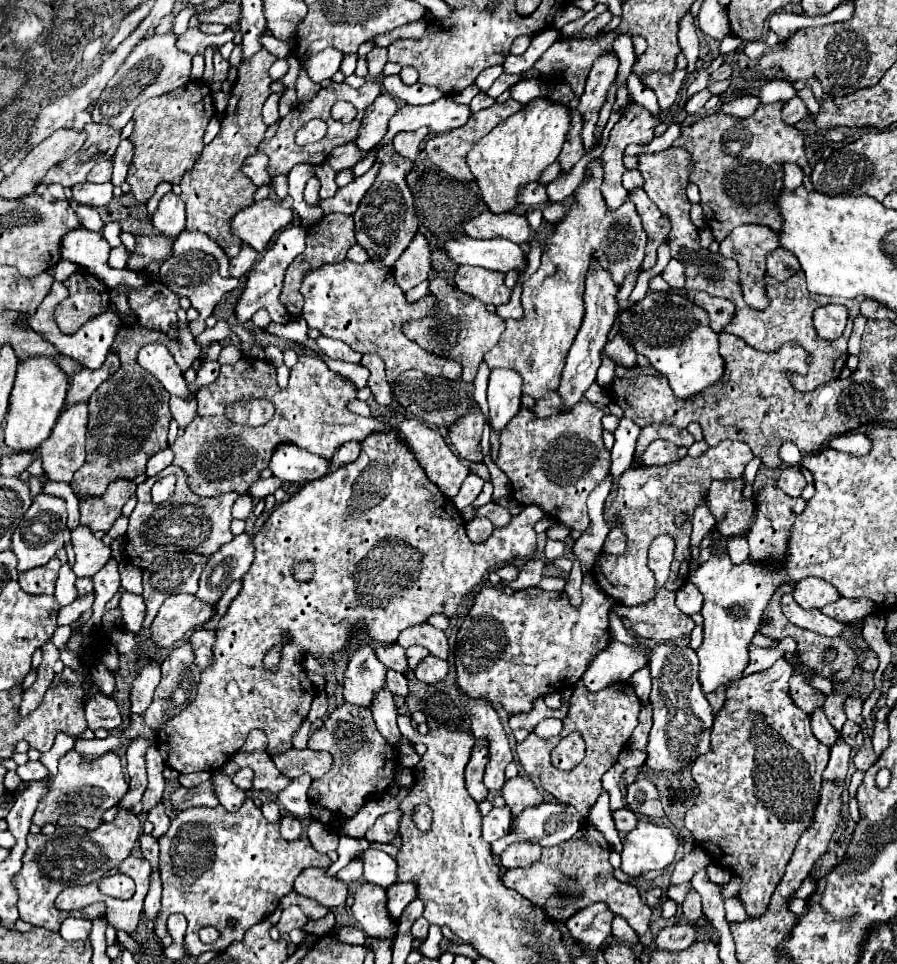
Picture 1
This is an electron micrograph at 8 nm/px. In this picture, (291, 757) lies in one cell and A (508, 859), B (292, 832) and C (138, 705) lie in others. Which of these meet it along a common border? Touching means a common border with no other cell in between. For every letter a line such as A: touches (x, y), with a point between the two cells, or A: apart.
A: apart
B: apart
C: apart

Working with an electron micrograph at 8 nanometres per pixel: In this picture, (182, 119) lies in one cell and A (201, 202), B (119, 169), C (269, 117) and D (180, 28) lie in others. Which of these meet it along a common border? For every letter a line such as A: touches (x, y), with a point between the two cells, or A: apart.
A: touches (193, 165)
B: touches (132, 157)
C: apart
D: apart

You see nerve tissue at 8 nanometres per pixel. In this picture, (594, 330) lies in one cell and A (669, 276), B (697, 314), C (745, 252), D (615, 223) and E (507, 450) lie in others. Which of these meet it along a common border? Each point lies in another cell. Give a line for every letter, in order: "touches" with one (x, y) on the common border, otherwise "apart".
A: apart
B: touches (615, 316)
C: apart
D: touches (583, 306)
E: touches (574, 406)

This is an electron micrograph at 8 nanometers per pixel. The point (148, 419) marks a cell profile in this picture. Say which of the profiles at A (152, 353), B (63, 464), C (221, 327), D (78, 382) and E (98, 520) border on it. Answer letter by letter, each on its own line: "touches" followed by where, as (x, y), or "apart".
A: touches (149, 371)
B: touches (85, 443)
C: touches (197, 343)
D: touches (110, 376)
E: touches (106, 486)

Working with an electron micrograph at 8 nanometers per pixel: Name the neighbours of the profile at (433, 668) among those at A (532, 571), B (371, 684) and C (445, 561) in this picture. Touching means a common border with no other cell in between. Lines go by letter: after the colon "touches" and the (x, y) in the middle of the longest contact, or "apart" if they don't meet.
A: apart
B: apart
C: apart

